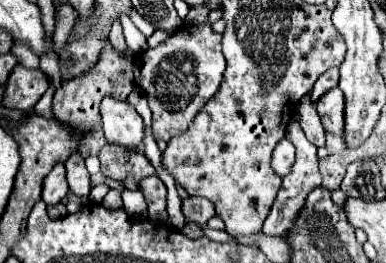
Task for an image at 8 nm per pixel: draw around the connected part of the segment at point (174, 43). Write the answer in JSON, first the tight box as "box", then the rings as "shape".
{"box":[135,23,225,141],"shape":[[[183,23],[179,31],[175,31],[169,39],[159,43],[153,49],[145,49],[135,57],[135,85],[143,89],[149,107],[153,111],[153,135],[155,139],[169,141],[173,135],[179,135],[187,129],[187,125],[193,121],[197,111],[215,95],[223,81],[225,71],[225,57],[221,53],[221,35],[211,29],[211,23]]]}

